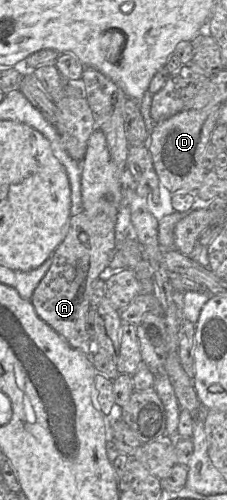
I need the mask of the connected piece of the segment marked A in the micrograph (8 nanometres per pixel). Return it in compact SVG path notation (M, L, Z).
M105 202L103 211L98 214L83 211L71 216L66 236L53 253L52 264L31 298L37 315L73 348L86 355L94 352L94 342L86 330L91 290L116 250L115 225L120 209L118 202Z

